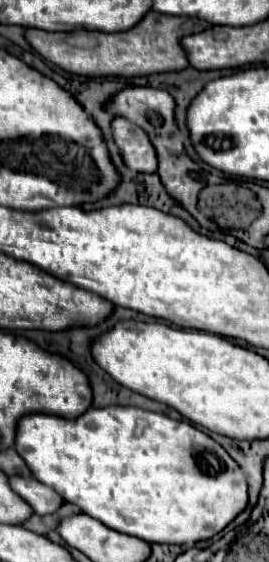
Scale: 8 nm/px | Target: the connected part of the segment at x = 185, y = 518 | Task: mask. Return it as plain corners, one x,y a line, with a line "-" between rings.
112,405
112,407
90,407
88,411
84,411
80,417
76,419
66,419
66,417
58,417
58,415
48,415
48,413
30,413
18,419
18,427
16,427
16,453
26,461
28,469
32,471
32,477
38,479
40,483
52,487
64,501
78,505
86,515
98,519
100,523
104,523
106,527
112,527
114,531
126,533
126,535
134,535
140,537
148,543
196,543
202,539
210,539
216,533
220,533
246,505
248,501
248,485
244,479
242,469
238,467
238,463
224,451
222,445
218,445
210,435
202,433
200,429
196,429
190,423
184,421
174,421
162,413
152,413
152,411
144,411
140,407
122,407
122,405

